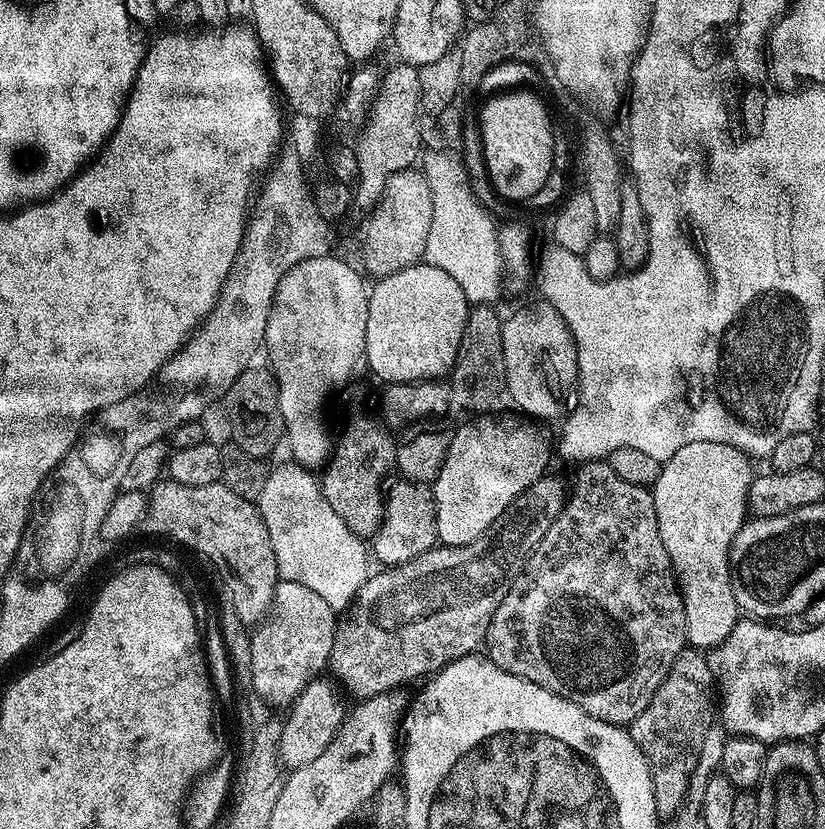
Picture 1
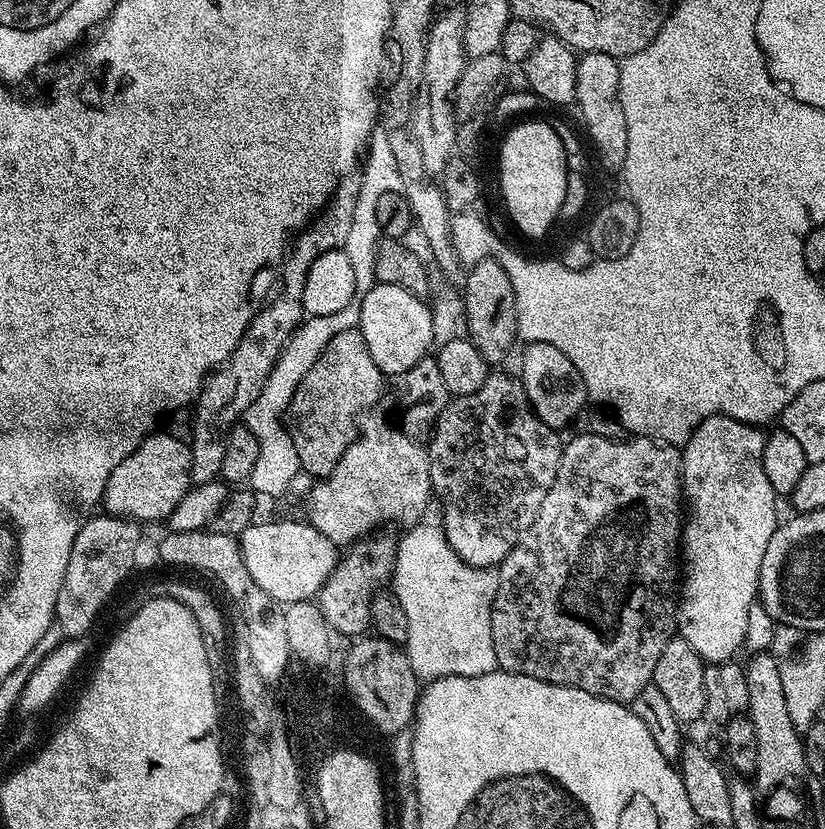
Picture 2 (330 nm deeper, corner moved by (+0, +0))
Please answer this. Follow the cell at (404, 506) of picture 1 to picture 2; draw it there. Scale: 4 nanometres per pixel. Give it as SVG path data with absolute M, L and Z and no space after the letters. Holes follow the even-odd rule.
M376 414L363 417L356 441L326 479L313 483L316 485L308 496L307 519L337 546L351 546L383 524L421 523L420 515L427 510L428 500L433 499L425 445L406 438L386 417L372 415Z

